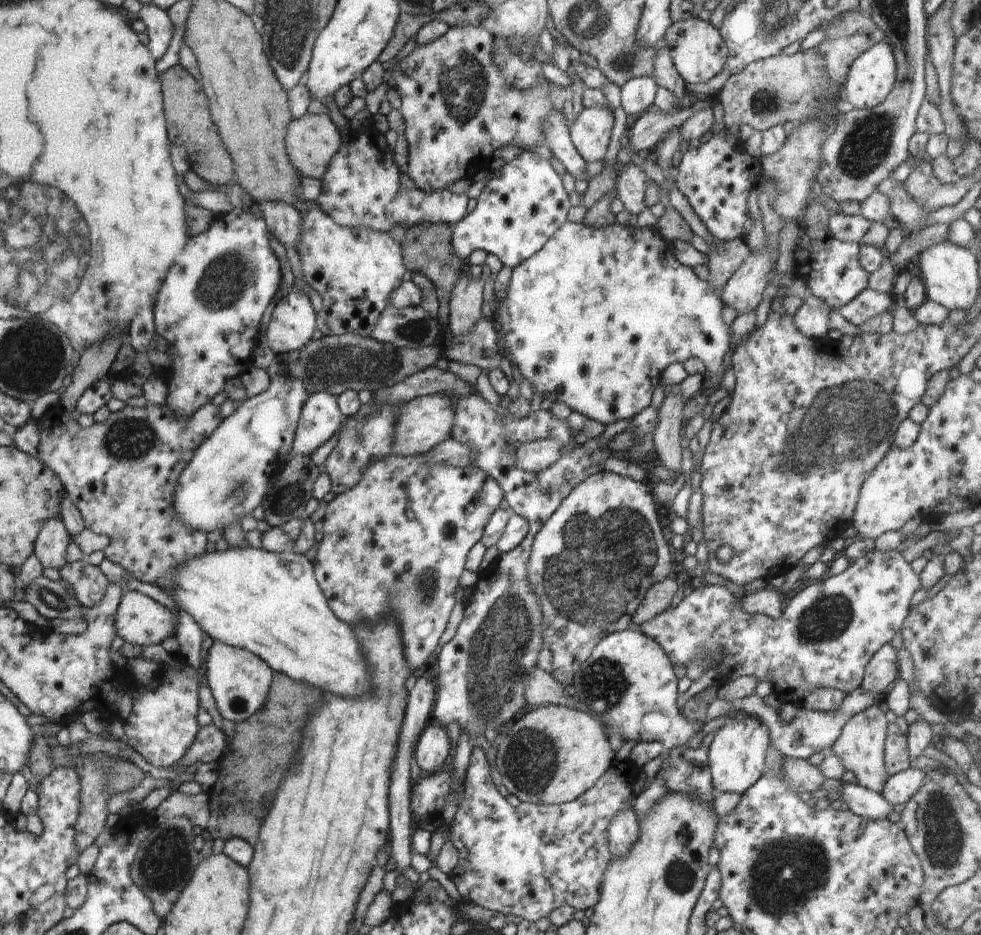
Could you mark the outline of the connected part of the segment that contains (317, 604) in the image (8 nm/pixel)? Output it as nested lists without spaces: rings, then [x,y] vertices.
[[[253,546],[248,547],[228,547],[224,552],[213,551],[202,553],[201,555],[189,558],[185,563],[176,566],[173,570],[173,585],[169,589],[163,590],[172,600],[178,612],[180,610],[186,611],[192,620],[201,626],[205,635],[211,636],[214,641],[223,642],[225,645],[231,647],[238,647],[253,652],[259,656],[264,662],[270,665],[273,671],[284,673],[294,680],[305,682],[315,687],[318,687],[322,692],[331,692],[333,695],[338,696],[353,696],[357,697],[371,687],[371,679],[369,678],[369,669],[367,662],[363,656],[363,652],[359,647],[358,641],[355,639],[352,626],[343,623],[328,606],[326,597],[320,590],[319,584],[315,579],[313,564],[300,553],[295,550],[290,550],[281,553],[274,553],[264,549],[257,549]]]

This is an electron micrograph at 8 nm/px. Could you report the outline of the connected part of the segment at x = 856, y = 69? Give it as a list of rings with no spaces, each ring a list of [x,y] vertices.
[[[884,40],[867,48],[850,65],[842,86],[843,98],[852,104],[854,109],[871,109],[884,102],[896,82],[896,59],[892,47]]]

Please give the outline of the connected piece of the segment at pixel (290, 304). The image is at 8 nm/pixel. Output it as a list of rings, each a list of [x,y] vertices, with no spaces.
[[[294,289],[275,306],[265,332],[267,343],[277,356],[300,350],[312,340],[316,317],[308,296]]]

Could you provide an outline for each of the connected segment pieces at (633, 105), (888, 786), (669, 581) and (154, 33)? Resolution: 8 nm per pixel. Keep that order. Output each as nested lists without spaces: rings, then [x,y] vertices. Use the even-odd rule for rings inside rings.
[[[636,77],[630,79],[621,88],[621,110],[628,116],[638,116],[654,102],[657,91],[656,79],[652,77]]]
[[[908,767],[902,772],[889,776],[887,781],[884,782],[880,794],[884,797],[884,800],[888,801],[888,804],[892,806],[902,804],[904,806],[910,800],[910,797],[918,792],[924,777],[925,772],[923,770]]]
[[[670,575],[661,581],[652,582],[640,606],[635,610],[631,623],[632,628],[637,628],[639,624],[654,618],[670,607],[676,592],[678,592],[678,586],[674,575]]]
[[[148,3],[136,13],[146,25],[150,54],[157,61],[164,56],[173,34],[173,24],[168,13],[158,5]]]

